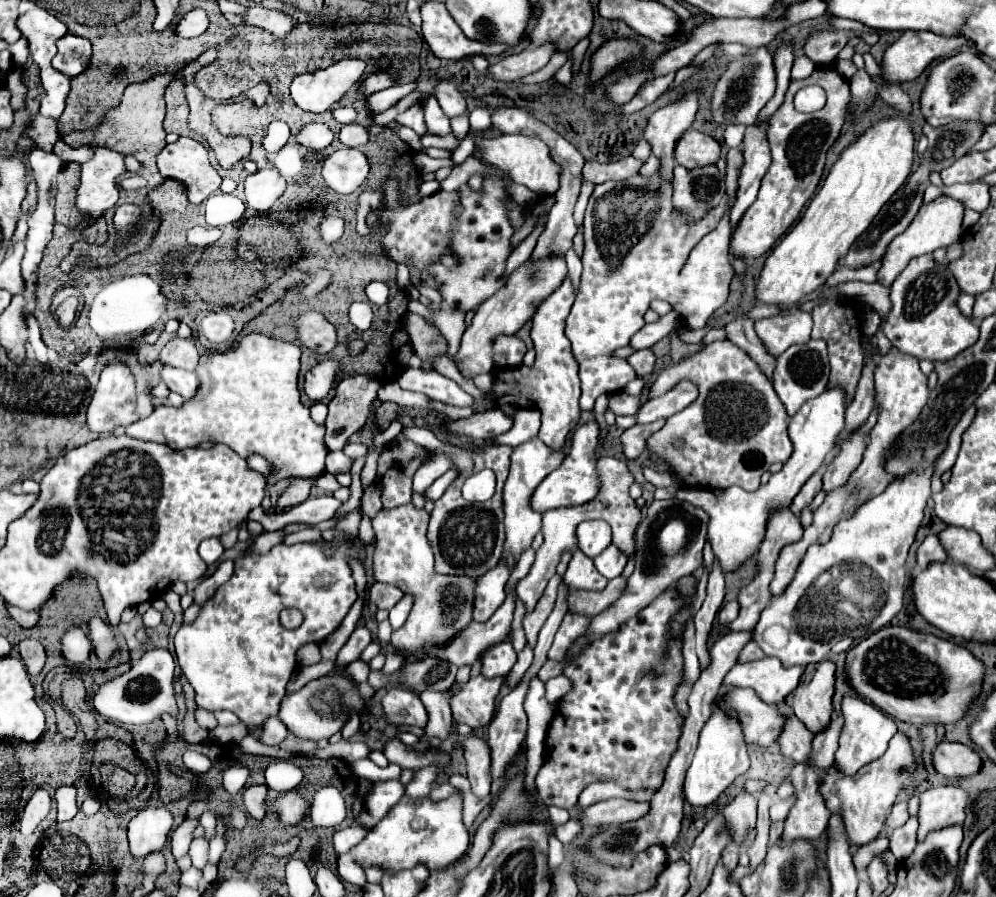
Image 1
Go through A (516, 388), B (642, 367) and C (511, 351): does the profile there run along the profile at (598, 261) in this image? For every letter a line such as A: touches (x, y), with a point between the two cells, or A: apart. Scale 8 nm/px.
A: touches (572, 352)
B: touches (632, 367)
C: apart

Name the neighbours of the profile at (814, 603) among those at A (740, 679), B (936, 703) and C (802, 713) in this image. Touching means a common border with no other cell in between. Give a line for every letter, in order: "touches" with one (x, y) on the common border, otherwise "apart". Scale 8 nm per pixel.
A: touches (783, 663)
B: touches (876, 631)
C: touches (815, 662)

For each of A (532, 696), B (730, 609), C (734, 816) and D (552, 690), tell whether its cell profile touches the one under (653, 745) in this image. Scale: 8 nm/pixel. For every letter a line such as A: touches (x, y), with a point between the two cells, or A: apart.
A: touches (545, 752)
B: apart
C: apart
D: touches (570, 691)

